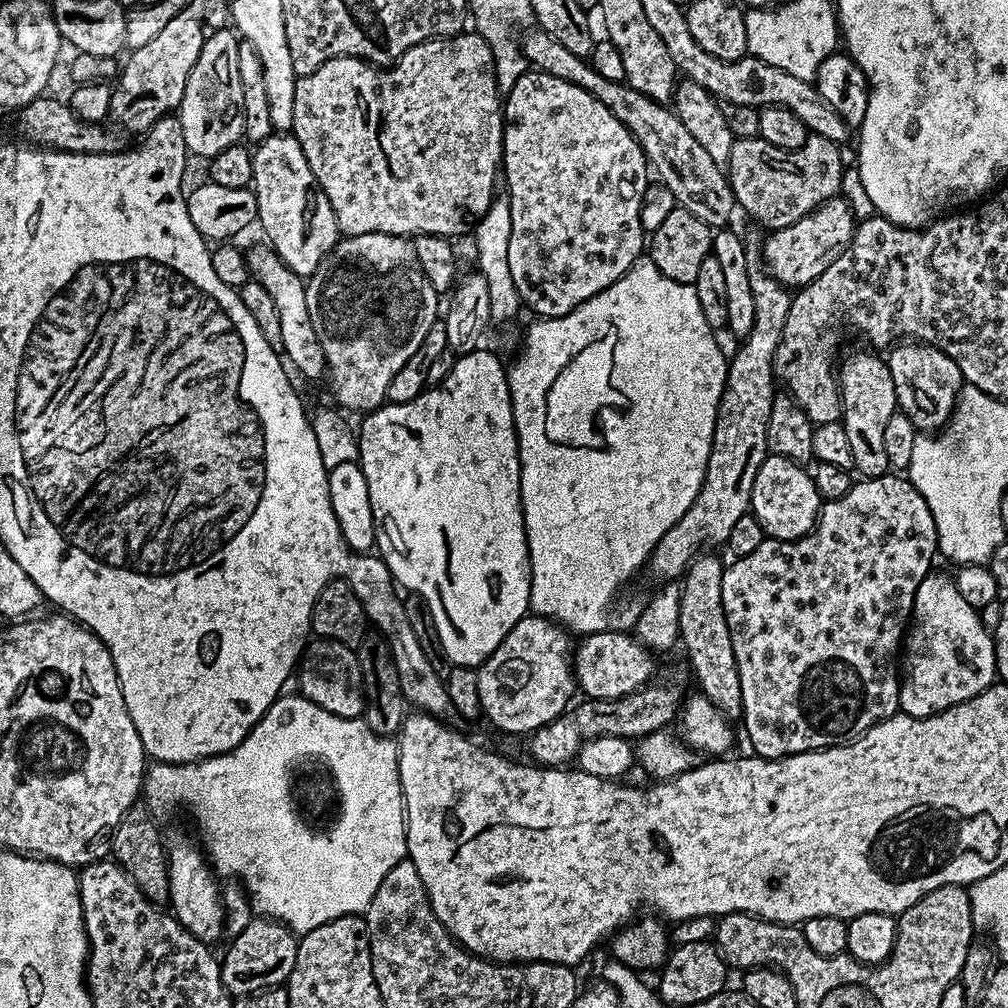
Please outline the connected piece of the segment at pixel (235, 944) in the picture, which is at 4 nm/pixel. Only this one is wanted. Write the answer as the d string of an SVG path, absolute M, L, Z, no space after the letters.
M267 918L249 919L242 934L231 937L230 943L228 953L220 960L220 977L229 996L254 996L266 988L287 985L288 976L294 970L294 958L298 958L300 942L297 933L285 924Z

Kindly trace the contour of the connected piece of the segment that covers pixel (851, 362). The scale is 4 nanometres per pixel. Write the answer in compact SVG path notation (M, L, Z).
M875 351L856 352L853 356L843 357L838 368L840 381L840 406L842 409L842 423L846 430L846 438L850 438L850 454L852 455L852 468L861 477L883 476L889 471L886 462L885 431L886 422L898 411L896 395L894 394L894 378L890 378L890 370L883 359L880 360Z

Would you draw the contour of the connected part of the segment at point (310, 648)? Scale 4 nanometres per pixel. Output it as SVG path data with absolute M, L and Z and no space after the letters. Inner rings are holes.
M313 639L305 647L298 665L298 680L299 676L299 695L322 706L322 710L330 710L330 714L338 714L347 720L363 717L364 675L360 669L360 657L353 645L333 640Z

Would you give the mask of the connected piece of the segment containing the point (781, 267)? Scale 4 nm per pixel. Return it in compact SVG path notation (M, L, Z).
M841 198L827 200L820 208L815 208L810 214L798 218L785 228L775 229L772 236L763 241L762 263L769 276L773 276L779 284L789 290L799 290L814 283L848 248L852 234L856 230L857 221L852 220L852 208Z

